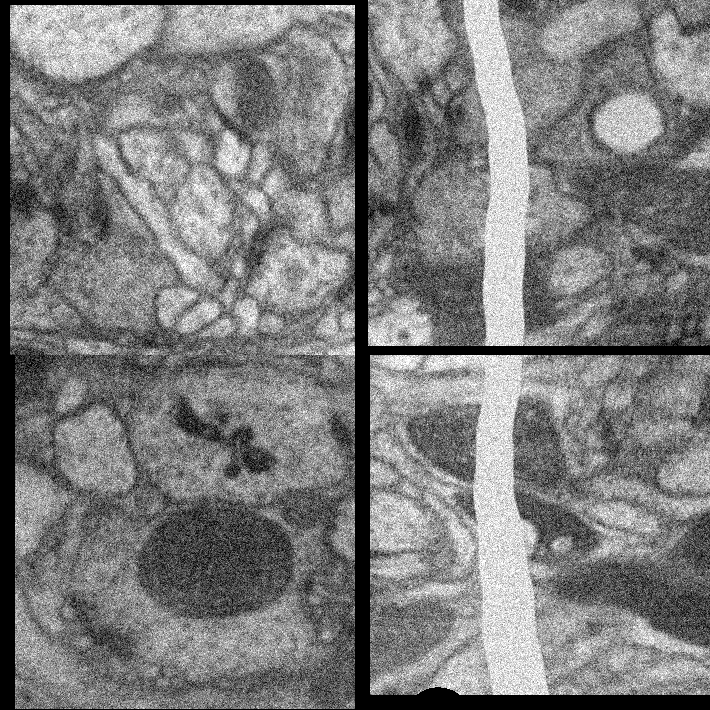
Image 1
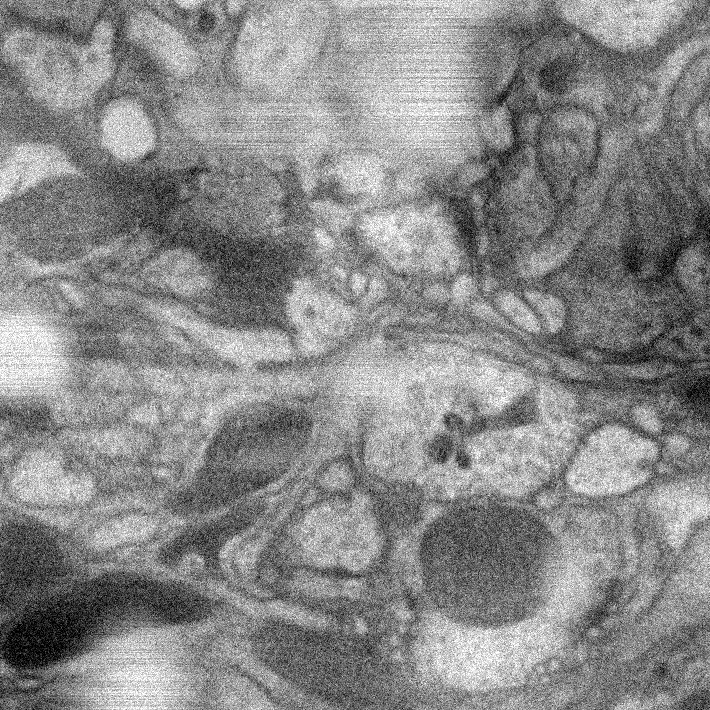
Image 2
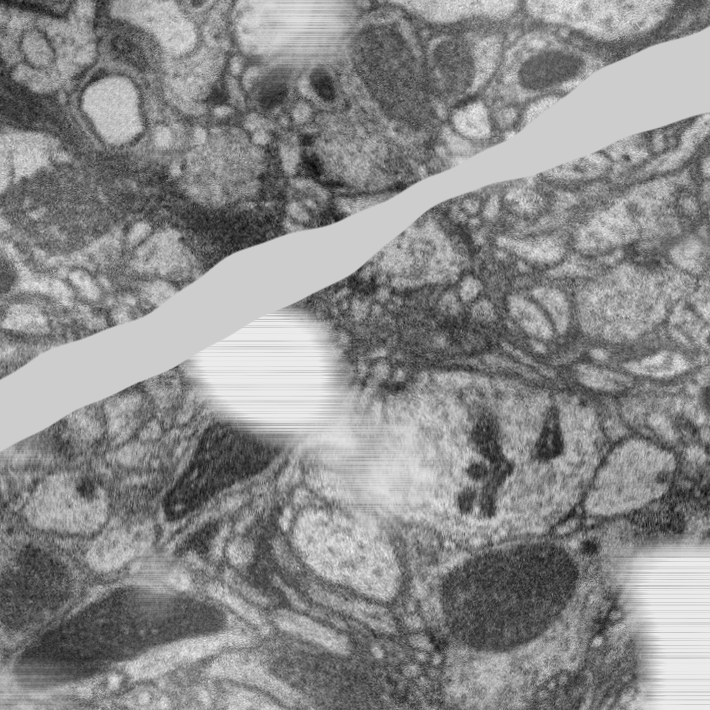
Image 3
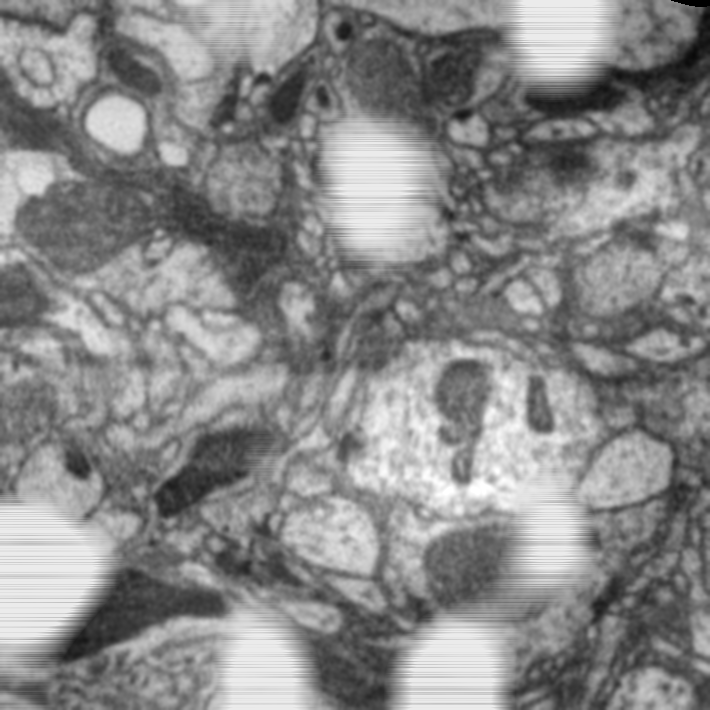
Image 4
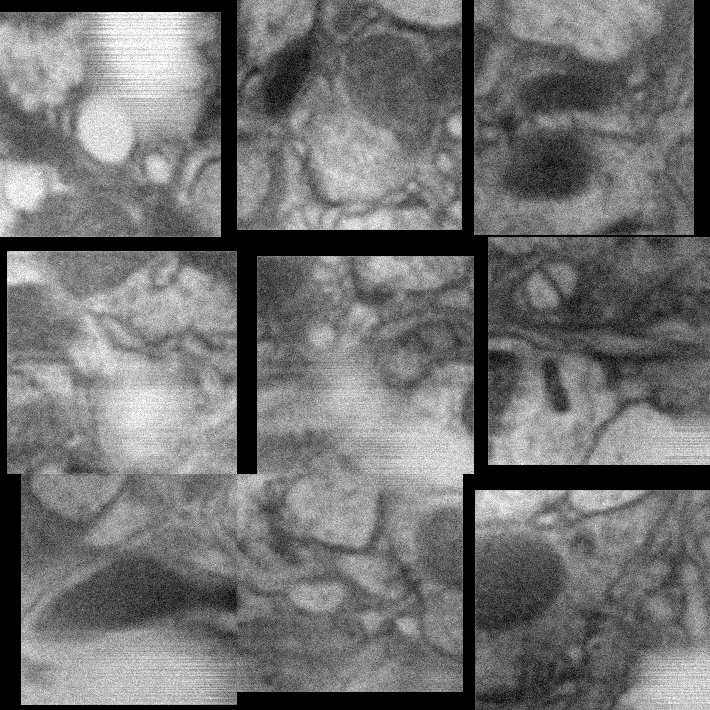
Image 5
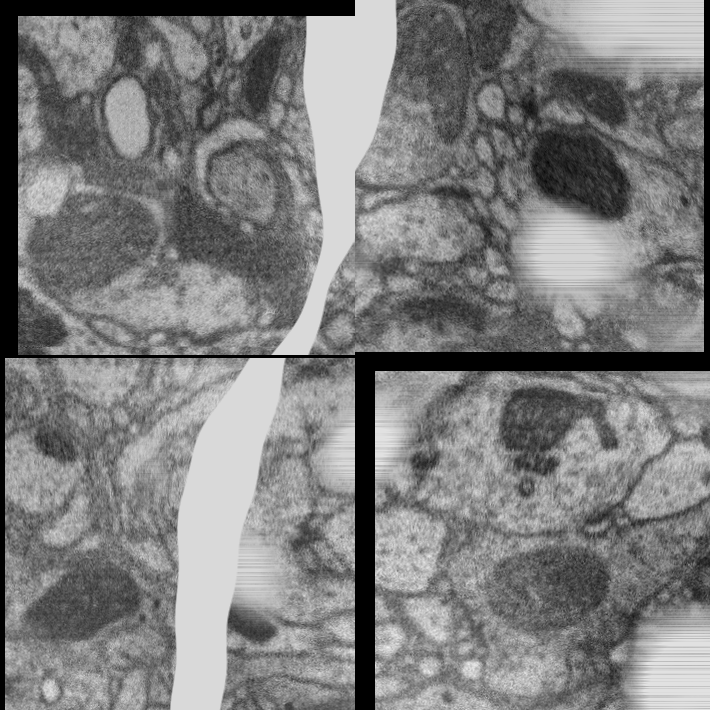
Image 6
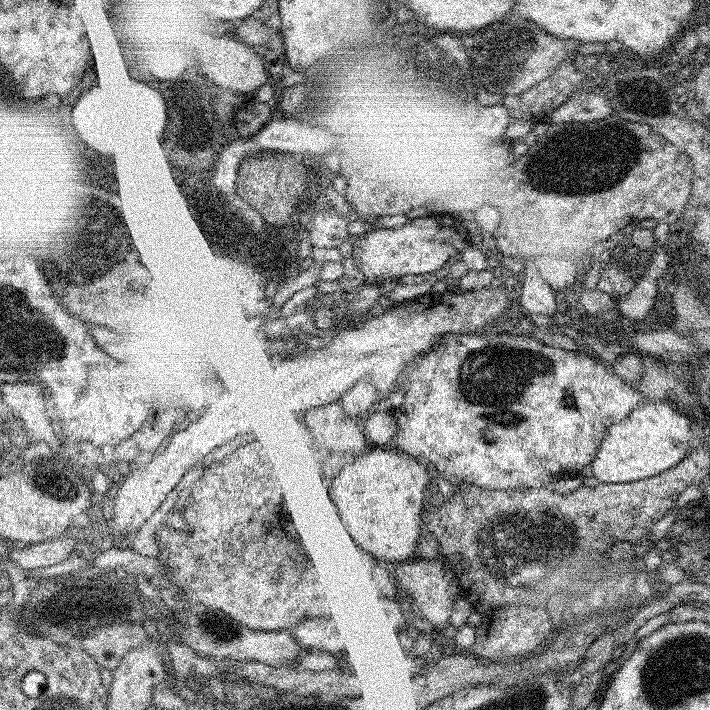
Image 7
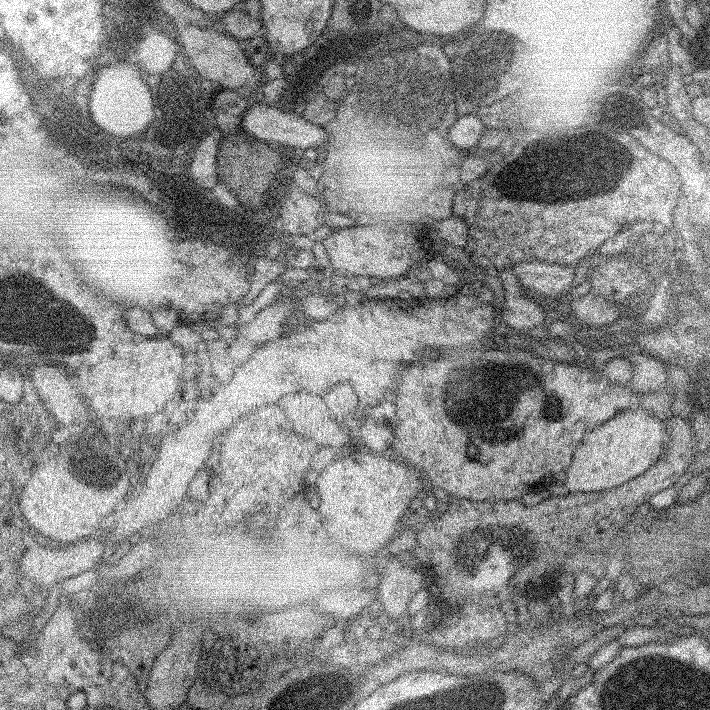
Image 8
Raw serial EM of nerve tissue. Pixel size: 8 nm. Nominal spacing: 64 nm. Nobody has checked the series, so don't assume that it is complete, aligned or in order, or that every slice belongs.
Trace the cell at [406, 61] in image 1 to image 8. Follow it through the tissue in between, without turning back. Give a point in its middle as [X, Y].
[296, 6]

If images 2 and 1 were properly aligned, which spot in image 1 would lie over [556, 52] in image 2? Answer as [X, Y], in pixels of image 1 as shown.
[161, 76]

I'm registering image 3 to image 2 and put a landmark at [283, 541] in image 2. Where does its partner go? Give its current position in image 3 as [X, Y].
[276, 539]

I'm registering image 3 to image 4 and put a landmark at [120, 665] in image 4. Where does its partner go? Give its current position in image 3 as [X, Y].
[124, 683]

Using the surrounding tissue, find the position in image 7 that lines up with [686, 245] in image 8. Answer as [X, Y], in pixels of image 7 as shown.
[683, 244]

